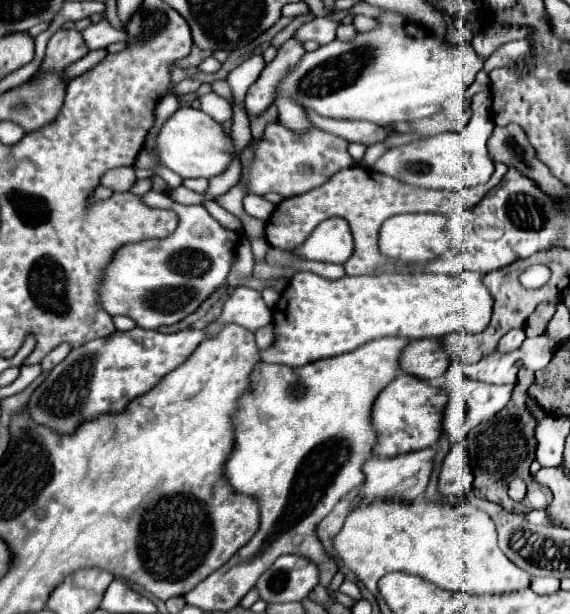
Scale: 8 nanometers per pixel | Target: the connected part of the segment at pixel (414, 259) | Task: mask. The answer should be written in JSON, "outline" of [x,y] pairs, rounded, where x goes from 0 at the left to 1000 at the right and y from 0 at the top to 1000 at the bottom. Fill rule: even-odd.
{"outline":[[[719,347],[719,350],[691,350],[674,360],[667,370],[667,409],[677,419],[691,419],[702,428],[737,432],[775,415],[789,399],[786,386],[786,357],[765,347]]]}

